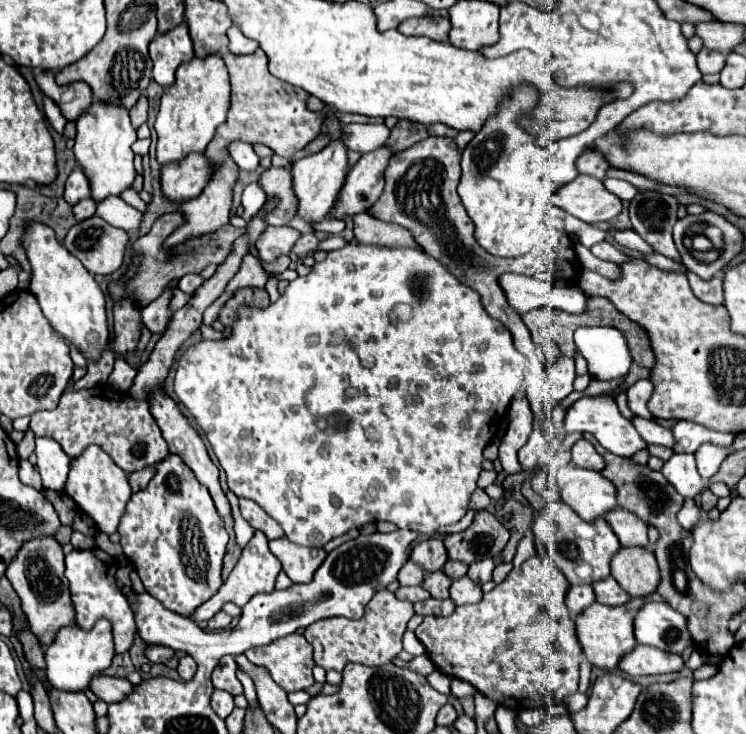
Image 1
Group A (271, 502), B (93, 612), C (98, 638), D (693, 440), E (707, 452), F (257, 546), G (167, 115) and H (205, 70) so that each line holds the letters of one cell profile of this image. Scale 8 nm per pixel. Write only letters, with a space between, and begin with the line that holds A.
A
B
C
D
E
F
G H

